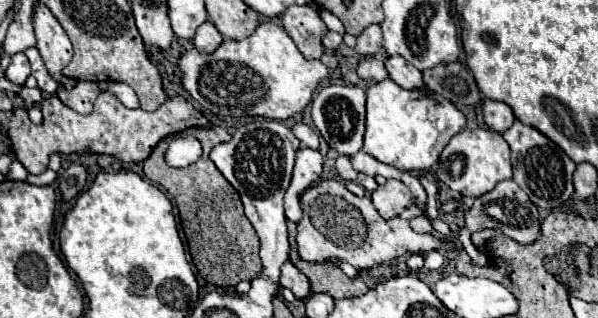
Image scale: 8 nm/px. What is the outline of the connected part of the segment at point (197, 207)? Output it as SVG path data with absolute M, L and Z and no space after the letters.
M218 125L190 127L178 133L178 137L188 137L188 135L196 137L204 149L202 157L194 165L186 169L168 167L164 163L164 151L168 147L170 137L166 137L154 147L152 155L144 161L142 165L144 175L152 183L162 185L176 199L182 231L186 235L192 261L206 283L216 287L234 287L240 281L252 281L262 271L262 261L258 255L258 249L260 249L258 233L254 231L252 223L246 219L244 207L236 189L222 177L216 165L208 159L210 149L222 141L228 141L230 135L224 127L218 127Z

